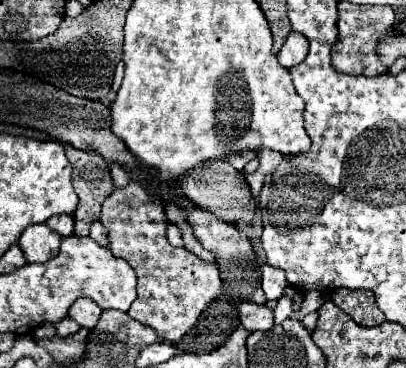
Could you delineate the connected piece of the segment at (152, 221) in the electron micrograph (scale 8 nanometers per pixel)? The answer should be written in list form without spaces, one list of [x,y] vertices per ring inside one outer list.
[[[130,181],[126,187],[114,189],[112,195],[102,203],[100,223],[108,231],[110,251],[116,257],[126,259],[138,275],[138,297],[132,303],[132,307],[128,309],[128,315],[134,317],[136,321],[152,327],[160,339],[176,343],[196,325],[202,311],[222,293],[222,279],[220,279],[220,271],[218,271],[216,263],[204,263],[204,259],[192,255],[188,249],[172,247],[168,243],[164,211],[160,205],[154,205],[154,203],[156,203],[156,199],[148,189],[144,189],[136,181]]]

